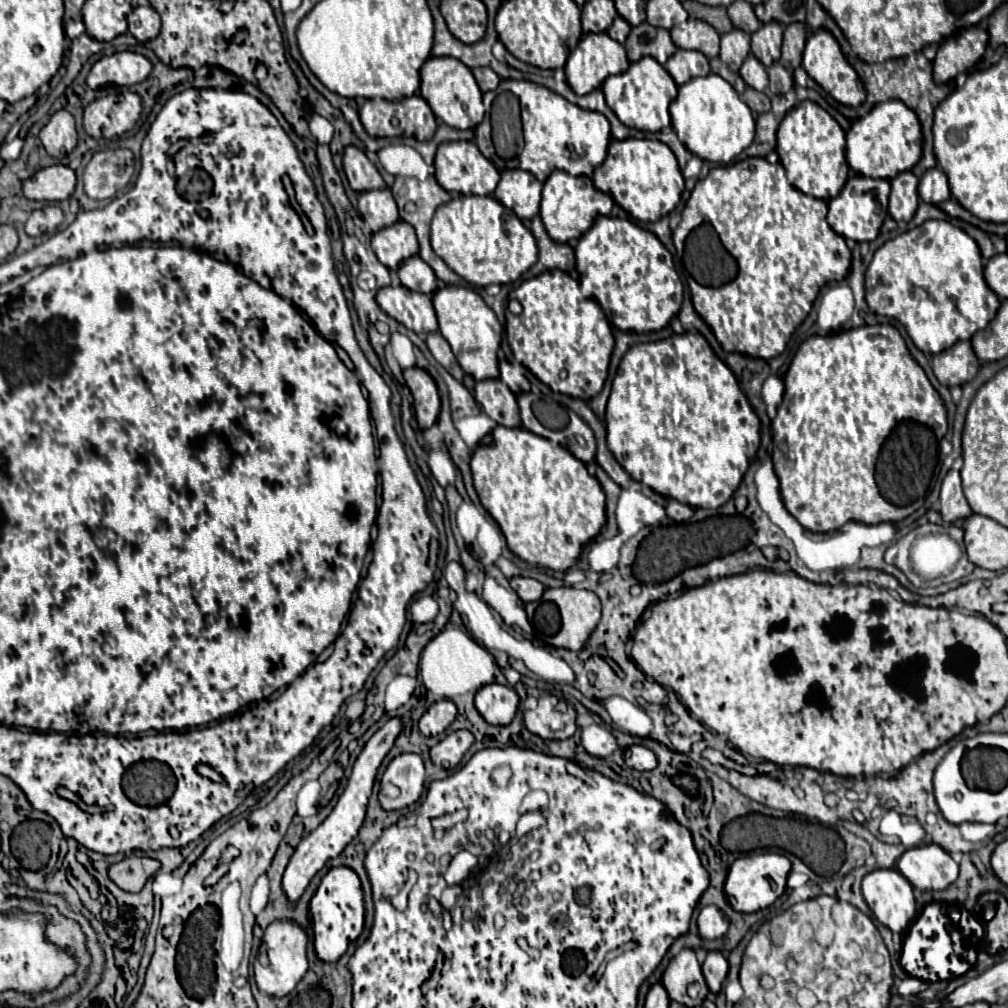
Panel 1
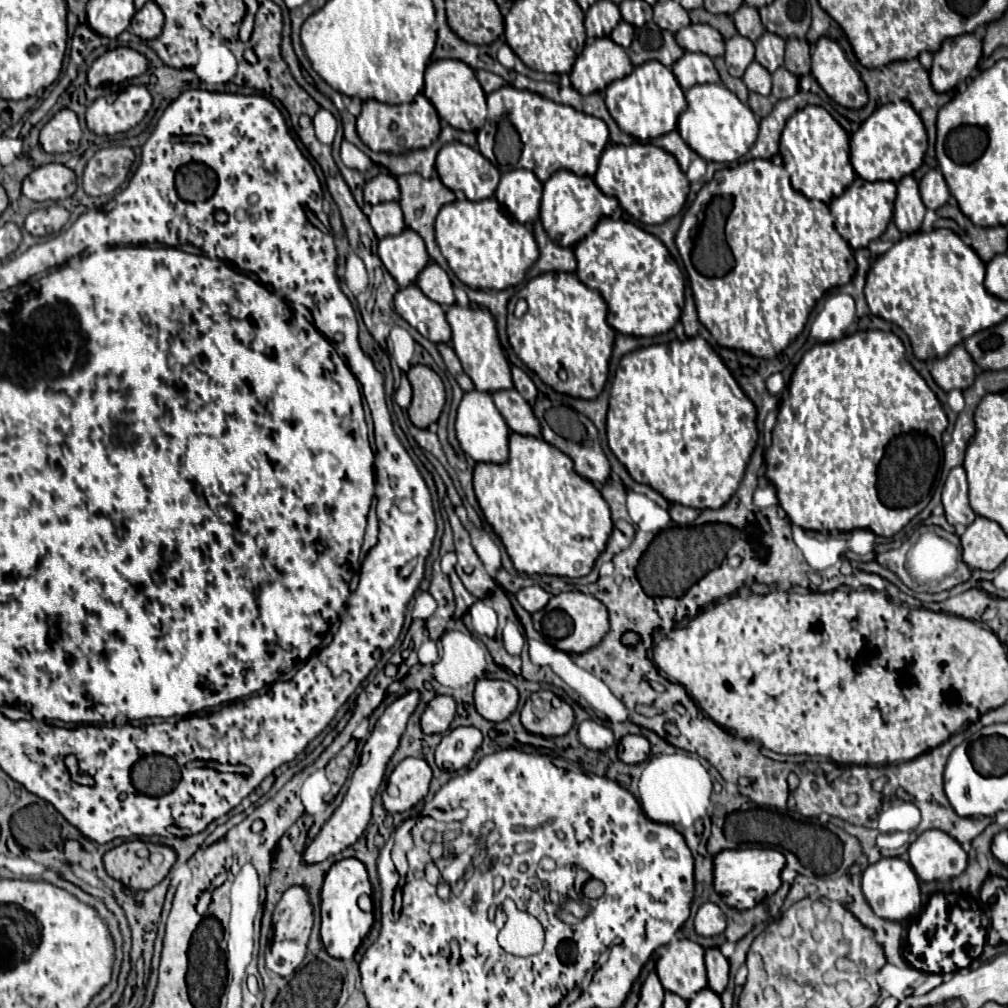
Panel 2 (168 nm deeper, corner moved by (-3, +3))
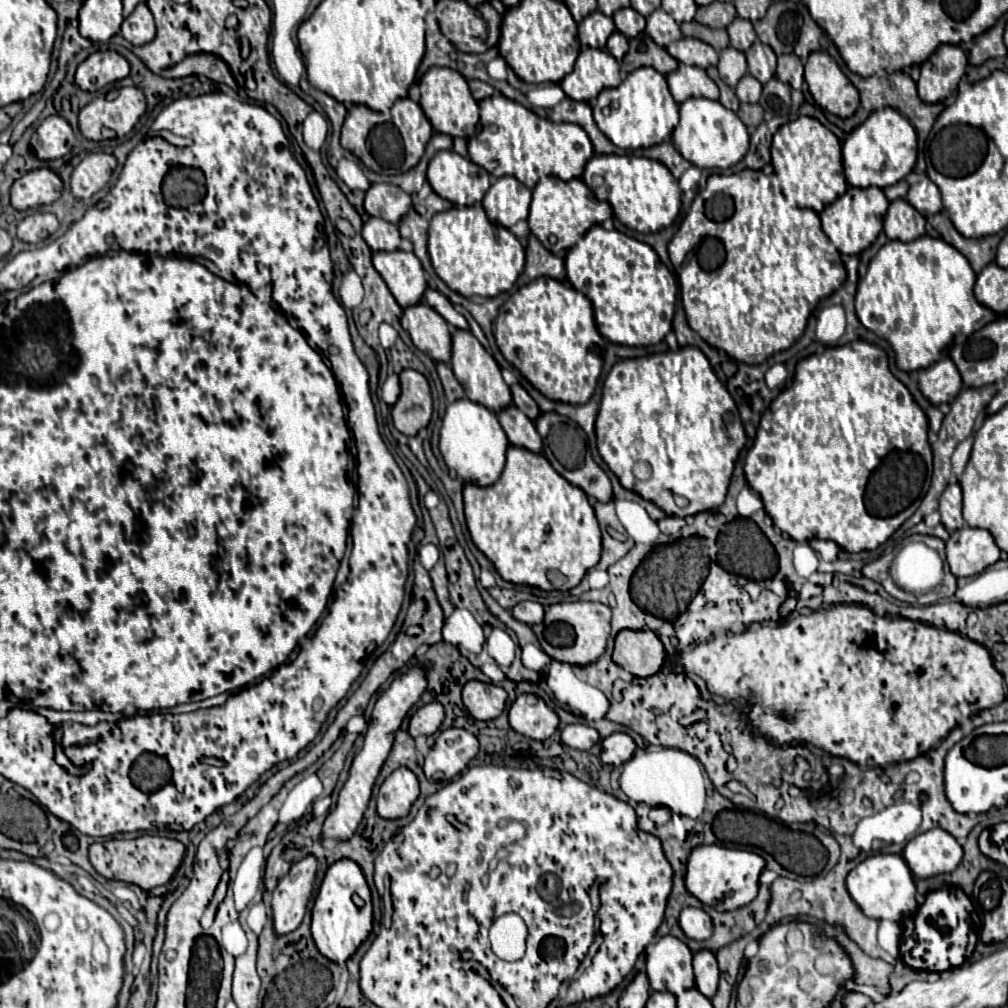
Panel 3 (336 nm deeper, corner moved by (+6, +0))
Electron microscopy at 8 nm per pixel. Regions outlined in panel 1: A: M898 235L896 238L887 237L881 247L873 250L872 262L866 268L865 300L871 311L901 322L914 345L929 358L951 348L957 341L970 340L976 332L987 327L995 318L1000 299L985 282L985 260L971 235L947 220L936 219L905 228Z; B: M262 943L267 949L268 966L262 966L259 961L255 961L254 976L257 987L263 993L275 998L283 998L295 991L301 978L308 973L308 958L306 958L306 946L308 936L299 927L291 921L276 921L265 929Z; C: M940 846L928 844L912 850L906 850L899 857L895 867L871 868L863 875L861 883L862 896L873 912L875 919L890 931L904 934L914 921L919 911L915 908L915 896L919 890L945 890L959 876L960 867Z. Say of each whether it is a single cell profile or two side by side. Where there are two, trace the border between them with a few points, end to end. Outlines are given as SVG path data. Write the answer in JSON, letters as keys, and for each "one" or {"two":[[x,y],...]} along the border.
{"A":"one","B":"one","C":{"two":[[895,866],[911,884],[915,892]]}}

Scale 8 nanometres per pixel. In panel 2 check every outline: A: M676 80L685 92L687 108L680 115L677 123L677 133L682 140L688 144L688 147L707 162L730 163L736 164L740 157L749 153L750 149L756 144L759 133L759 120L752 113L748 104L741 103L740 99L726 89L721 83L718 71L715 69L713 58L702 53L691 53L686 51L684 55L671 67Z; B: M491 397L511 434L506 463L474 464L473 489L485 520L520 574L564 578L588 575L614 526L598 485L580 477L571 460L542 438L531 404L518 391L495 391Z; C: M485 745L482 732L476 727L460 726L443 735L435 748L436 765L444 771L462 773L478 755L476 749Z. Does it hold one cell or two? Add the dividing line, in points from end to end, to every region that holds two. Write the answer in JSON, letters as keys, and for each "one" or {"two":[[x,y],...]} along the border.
{"A":{"two":[[720,83],[706,82],[694,84],[685,92]]},"B":{"two":[[511,432],[526,434],[541,438]]},"C":"one"}

